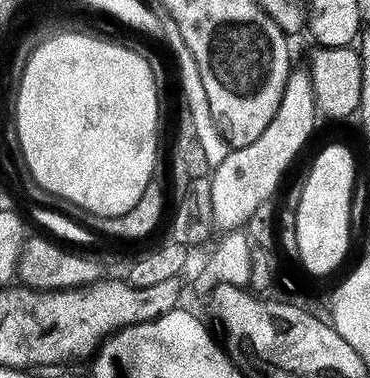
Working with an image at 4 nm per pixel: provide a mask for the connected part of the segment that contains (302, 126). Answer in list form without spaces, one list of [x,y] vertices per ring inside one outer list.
[[[304,68],[291,69],[280,105],[272,121],[264,128],[264,134],[260,134],[248,146],[231,149],[224,161],[211,171],[210,191],[215,229],[227,232],[247,225],[258,206],[274,196],[286,170],[311,136],[316,122],[318,115],[310,73]]]

